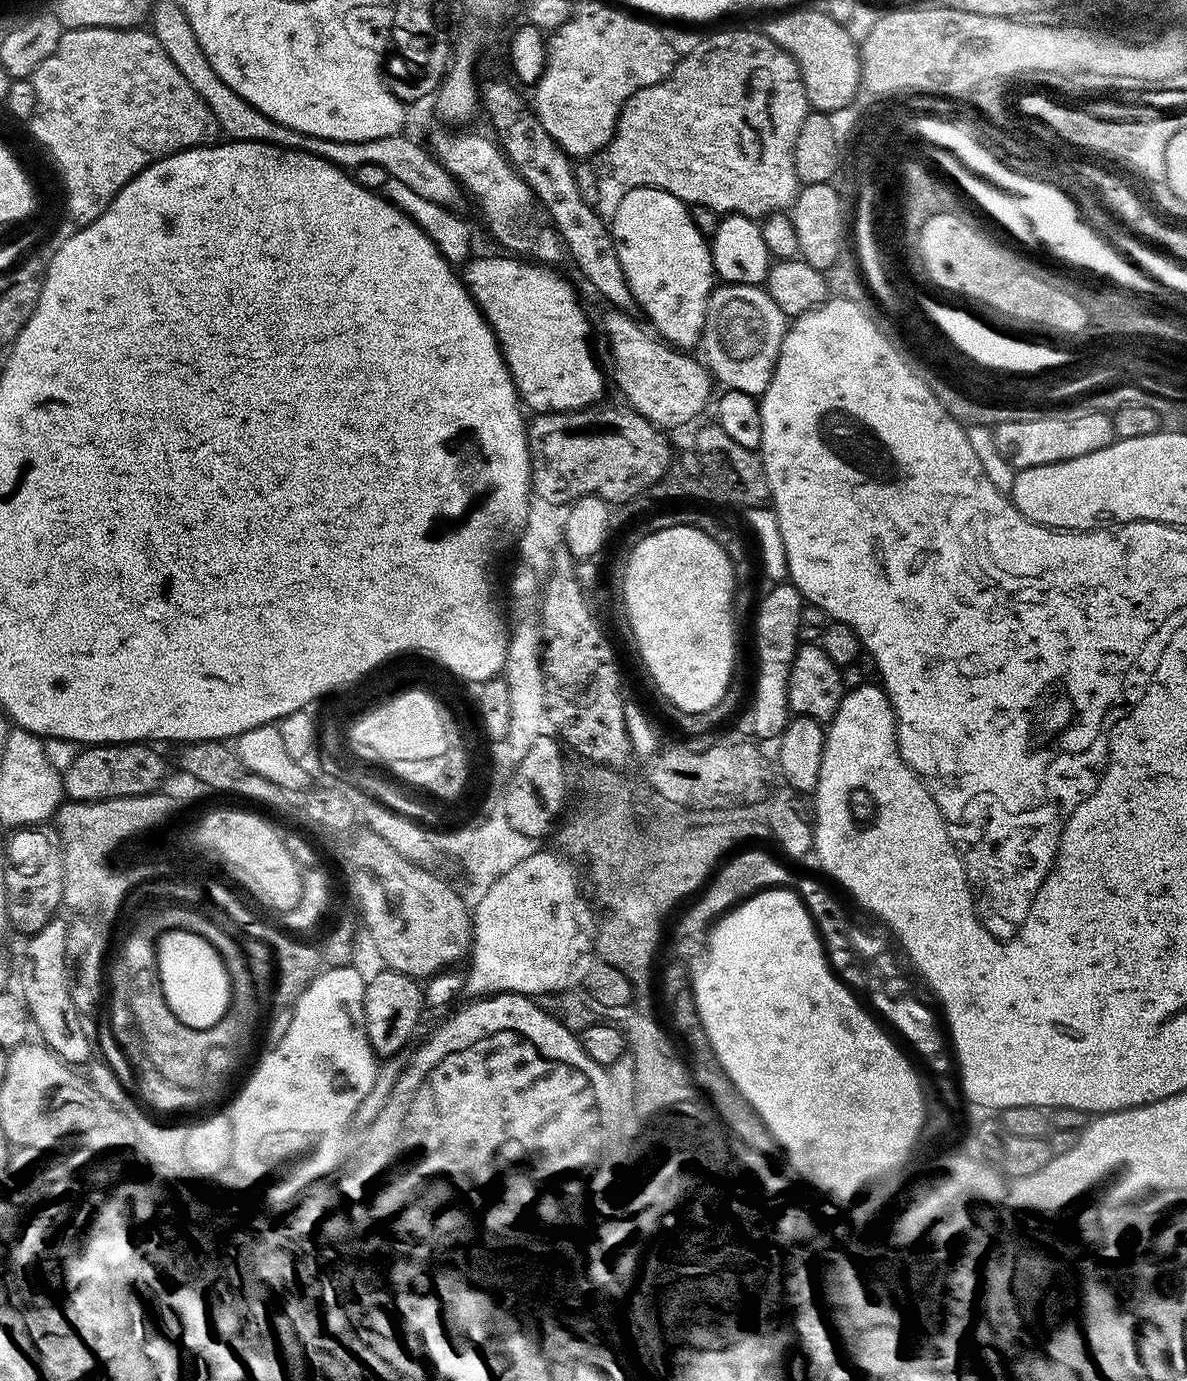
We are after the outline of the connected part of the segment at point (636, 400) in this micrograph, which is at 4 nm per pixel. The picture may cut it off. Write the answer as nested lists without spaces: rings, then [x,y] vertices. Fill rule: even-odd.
[[[609,311],[609,316],[604,320],[604,332],[612,343],[612,368],[616,371],[616,384],[625,396],[632,411],[639,416],[645,416],[651,424],[656,424],[662,430],[676,428],[679,424],[688,424],[704,407],[713,399],[713,377],[707,367],[692,354],[685,354],[675,347],[669,346],[665,341],[655,335],[647,336],[638,325],[632,321],[633,317],[627,312]]]

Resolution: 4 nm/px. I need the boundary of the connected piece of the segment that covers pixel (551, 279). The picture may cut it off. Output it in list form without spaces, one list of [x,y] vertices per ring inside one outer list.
[[[499,254],[500,256],[480,256],[468,261],[462,268],[462,279],[472,296],[472,300],[480,308],[481,314],[491,326],[493,334],[496,336],[496,343],[500,346],[500,353],[504,355],[504,365],[508,367],[508,373],[512,376],[512,381],[525,409],[533,408],[533,413],[542,412],[579,412],[582,408],[591,408],[599,405],[604,396],[604,372],[596,365],[596,356],[592,353],[592,348],[588,345],[588,339],[592,336],[592,324],[588,321],[588,312],[580,305],[580,296],[576,293],[576,288],[564,276],[559,276],[556,270],[545,266],[539,262],[529,262],[524,258],[517,258],[512,254]]]

